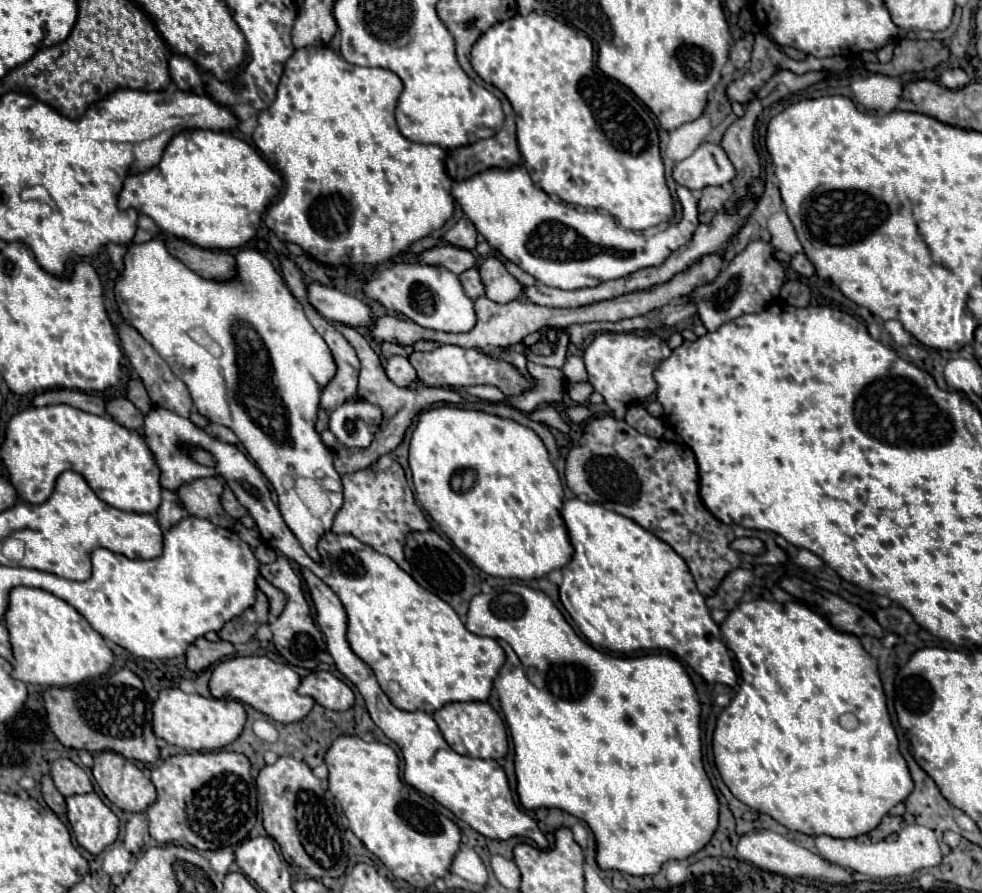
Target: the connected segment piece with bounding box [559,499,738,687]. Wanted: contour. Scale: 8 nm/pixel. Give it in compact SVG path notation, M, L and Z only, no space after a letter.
M568 499L562 507L562 517L568 529L574 555L568 565L562 567L564 583L559 588L560 601L578 625L579 631L598 650L615 654L627 654L643 650L676 655L688 663L708 683L736 685L736 673L726 645L720 639L720 629L710 617L710 609L704 603L704 595L696 589L696 583L688 571L688 565L672 547L660 541L650 531L642 529L632 519L616 515L602 505L586 503L580 499Z

